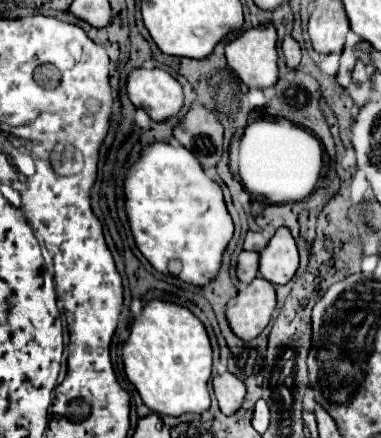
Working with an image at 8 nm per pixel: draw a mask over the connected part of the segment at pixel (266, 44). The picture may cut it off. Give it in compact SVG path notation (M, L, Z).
M260 24L246 28L234 40L226 44L228 66L248 86L268 88L278 78L276 66L276 28L272 24Z

